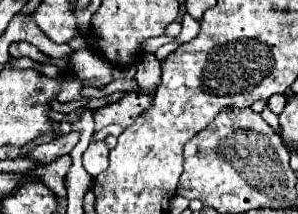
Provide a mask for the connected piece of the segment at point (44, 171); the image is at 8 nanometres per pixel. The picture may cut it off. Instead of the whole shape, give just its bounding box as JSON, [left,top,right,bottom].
[29,156,71,198]

